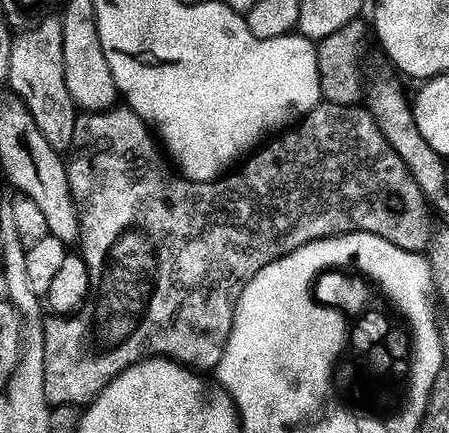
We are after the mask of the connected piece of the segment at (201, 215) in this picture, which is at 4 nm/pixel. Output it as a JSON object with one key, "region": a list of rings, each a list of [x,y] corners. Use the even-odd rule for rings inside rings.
{"region":[[[320,101],[318,106],[314,106],[308,114],[304,114],[302,118],[298,119],[297,124],[284,129],[275,137],[270,139],[271,143],[268,141],[262,148],[256,149],[242,163],[243,167],[240,165],[216,178],[213,182],[194,182],[192,178],[186,178],[168,161],[152,127],[144,122],[142,116],[135,113],[130,106],[116,104],[109,110],[83,112],[76,117],[73,140],[69,147],[69,154],[72,154],[72,158],[68,157],[65,165],[71,195],[79,213],[81,247],[83,246],[81,254],[87,262],[89,284],[86,298],[74,313],[51,316],[43,323],[44,395],[49,403],[73,405],[78,408],[89,404],[117,375],[125,372],[125,368],[142,362],[144,358],[172,358],[173,361],[196,372],[214,371],[225,352],[225,344],[229,340],[229,332],[233,328],[237,300],[241,296],[241,292],[245,292],[249,280],[253,280],[253,276],[257,276],[257,272],[261,272],[261,268],[273,264],[278,258],[289,256],[305,244],[316,242],[322,238],[335,238],[339,234],[364,230],[389,240],[389,244],[397,244],[397,248],[402,250],[423,252],[430,247],[433,233],[432,207],[421,192],[417,180],[413,180],[409,168],[405,168],[401,156],[397,156],[397,152],[393,152],[389,140],[385,140],[385,136],[381,136],[381,128],[377,128],[373,116],[362,105],[342,106]]]}

